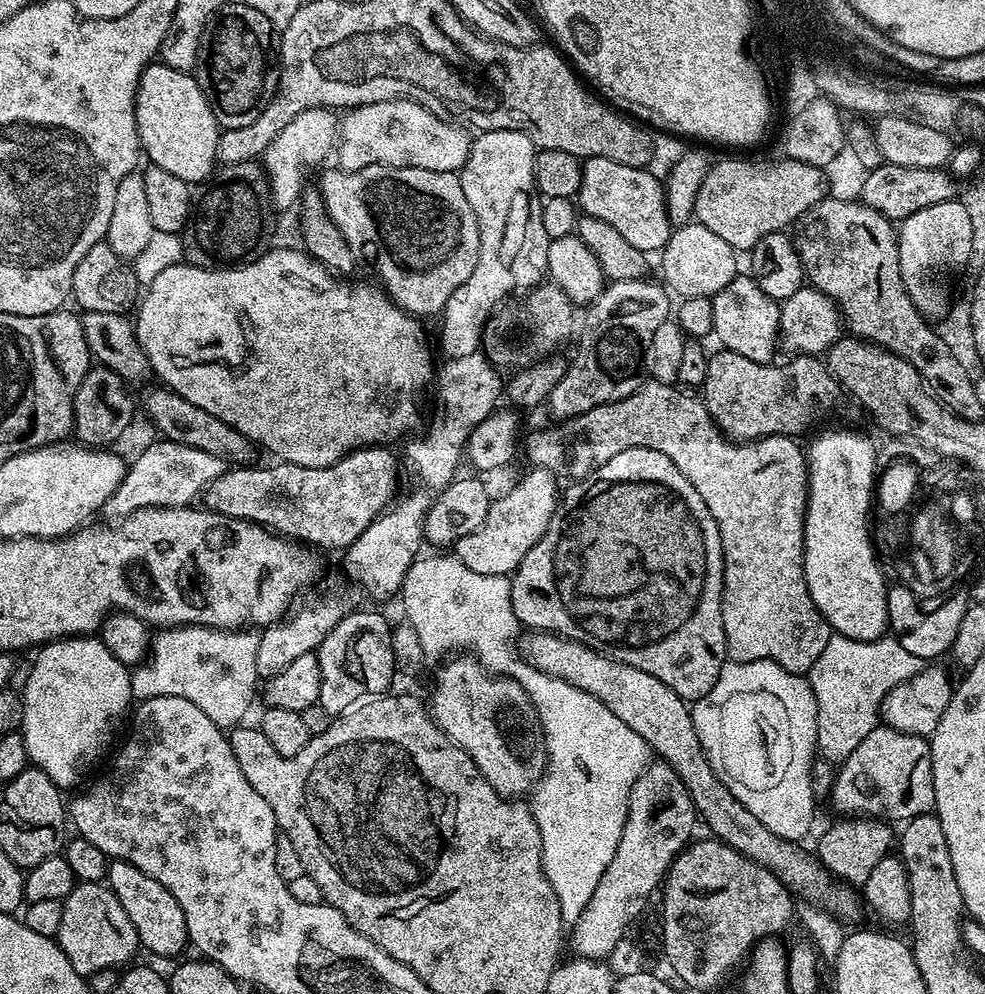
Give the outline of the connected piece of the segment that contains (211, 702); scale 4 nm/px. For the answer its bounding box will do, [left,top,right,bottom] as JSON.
[132,624,259,730]

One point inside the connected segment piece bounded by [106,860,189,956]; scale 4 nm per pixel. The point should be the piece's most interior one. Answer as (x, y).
(161, 926)

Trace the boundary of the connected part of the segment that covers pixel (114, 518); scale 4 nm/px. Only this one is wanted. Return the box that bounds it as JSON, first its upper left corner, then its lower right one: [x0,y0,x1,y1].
[102,438,226,522]

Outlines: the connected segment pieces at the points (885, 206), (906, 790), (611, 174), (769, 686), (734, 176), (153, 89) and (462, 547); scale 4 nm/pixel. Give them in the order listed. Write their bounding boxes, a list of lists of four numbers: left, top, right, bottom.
[[859,163,958,222],[830,726,935,822],[578,156,674,254],[690,660,818,841],[694,158,828,250],[136,62,222,186],[454,468,558,577]]

